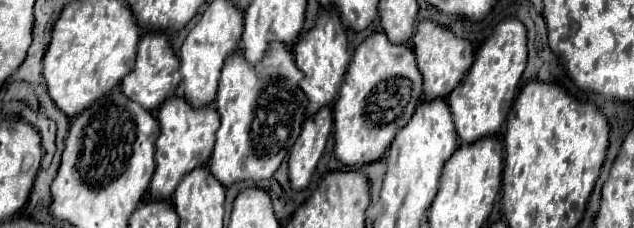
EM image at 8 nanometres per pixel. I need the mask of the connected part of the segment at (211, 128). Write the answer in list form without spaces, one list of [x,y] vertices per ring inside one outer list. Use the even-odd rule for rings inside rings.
[[[174,96],[158,108],[158,122],[162,134],[156,140],[156,172],[150,182],[150,196],[170,200],[180,178],[196,166],[208,162],[214,148],[214,134],[220,126],[220,118],[214,106],[202,106],[202,110],[194,110],[194,106],[186,102],[186,98]]]

